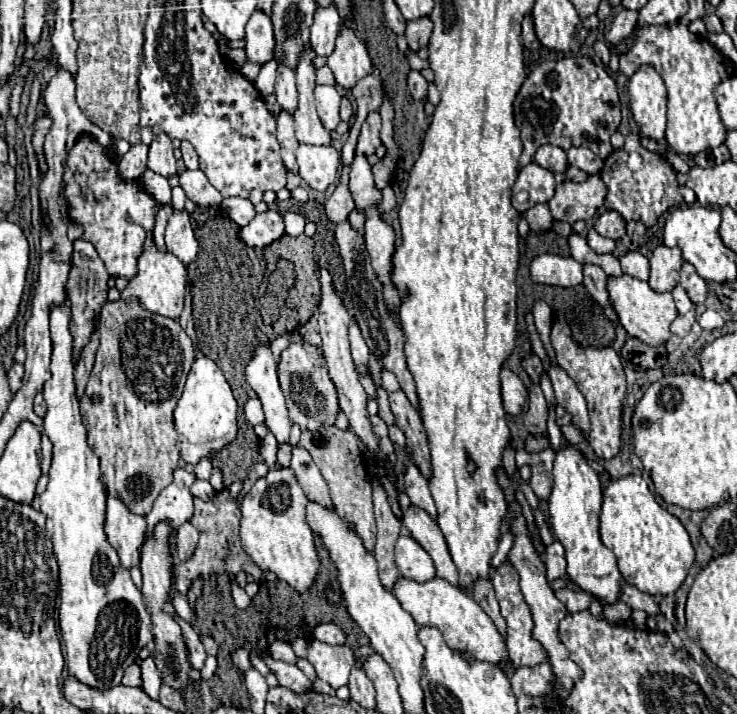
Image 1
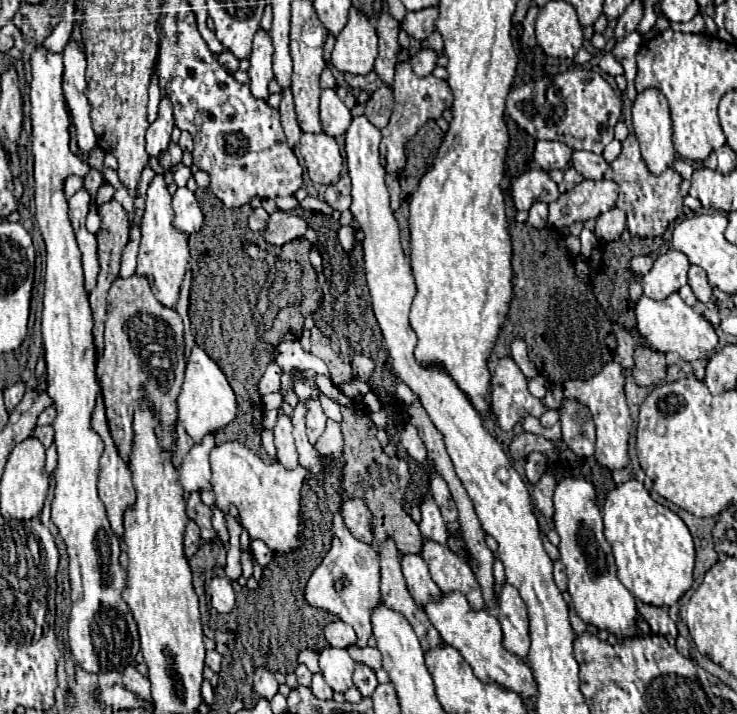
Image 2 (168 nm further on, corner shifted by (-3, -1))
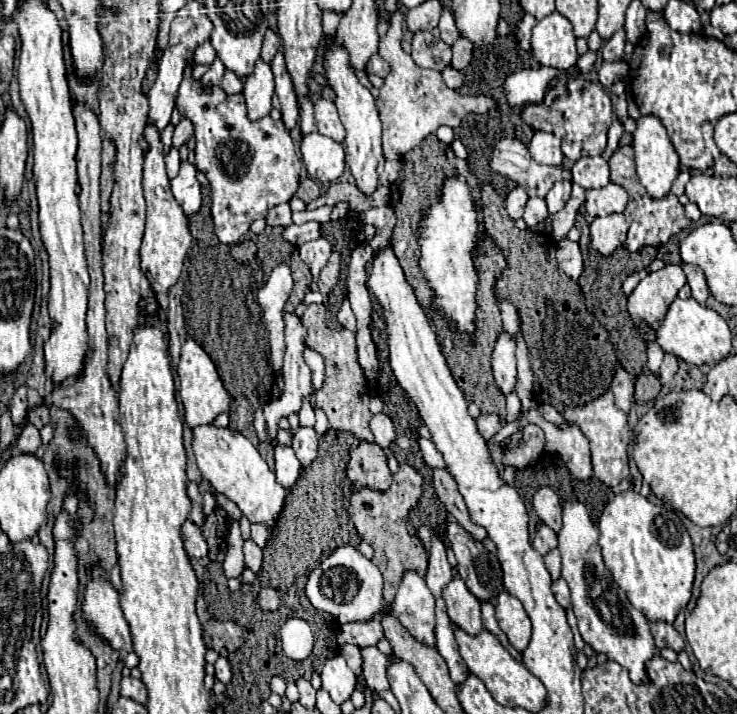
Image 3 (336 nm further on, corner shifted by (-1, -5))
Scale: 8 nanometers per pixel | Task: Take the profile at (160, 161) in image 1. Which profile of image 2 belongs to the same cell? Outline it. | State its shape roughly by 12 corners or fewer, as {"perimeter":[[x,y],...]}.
{"perimeter":[[161,97],[159,115],[147,129],[147,153],[167,151],[173,131],[173,111]]}

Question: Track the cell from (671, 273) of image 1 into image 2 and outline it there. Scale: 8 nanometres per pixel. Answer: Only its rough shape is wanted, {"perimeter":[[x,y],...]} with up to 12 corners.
{"perimeter":[[669,249],[641,279],[643,293],[665,299],[687,283],[689,261]]}

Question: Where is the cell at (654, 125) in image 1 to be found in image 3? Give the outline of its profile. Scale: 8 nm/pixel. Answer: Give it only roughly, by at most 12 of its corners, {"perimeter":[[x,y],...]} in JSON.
{"perimeter":[[657,117],[637,121],[637,177],[653,199],[667,197],[679,157]]}

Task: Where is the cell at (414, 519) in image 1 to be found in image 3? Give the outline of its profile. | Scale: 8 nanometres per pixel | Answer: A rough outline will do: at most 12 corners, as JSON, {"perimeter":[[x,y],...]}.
{"perimeter":[[455,577],[445,589],[449,619],[467,635],[483,631],[481,603]]}

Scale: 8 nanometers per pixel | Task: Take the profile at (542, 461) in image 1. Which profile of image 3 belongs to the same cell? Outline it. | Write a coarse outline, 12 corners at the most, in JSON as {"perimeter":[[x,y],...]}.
{"perimeter":[[541,487],[533,497],[539,519],[561,531],[559,497]]}

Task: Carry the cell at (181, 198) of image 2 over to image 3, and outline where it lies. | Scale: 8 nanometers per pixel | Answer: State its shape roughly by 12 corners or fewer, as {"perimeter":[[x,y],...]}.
{"perimeter":[[181,161],[171,191],[187,217],[199,211],[197,167]]}

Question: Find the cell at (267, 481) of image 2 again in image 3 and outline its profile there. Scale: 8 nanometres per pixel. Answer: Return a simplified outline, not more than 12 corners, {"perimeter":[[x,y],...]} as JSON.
{"perimeter":[[193,429],[203,479],[273,529],[287,489],[247,437]]}

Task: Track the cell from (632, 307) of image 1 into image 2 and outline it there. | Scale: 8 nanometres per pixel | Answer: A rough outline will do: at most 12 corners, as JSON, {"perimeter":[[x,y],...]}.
{"perimeter":[[677,293],[635,301],[649,347],[685,361],[719,343],[713,325]]}

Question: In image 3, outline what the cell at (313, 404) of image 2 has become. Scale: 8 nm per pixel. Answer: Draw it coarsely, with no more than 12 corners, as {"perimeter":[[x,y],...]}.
{"perimeter":[[299,427],[291,447],[303,467],[317,457],[319,435]]}

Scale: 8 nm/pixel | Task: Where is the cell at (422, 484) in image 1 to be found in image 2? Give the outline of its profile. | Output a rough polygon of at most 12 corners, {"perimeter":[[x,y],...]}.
{"perimeter":[[435,499],[421,501],[419,529],[425,539],[447,545],[447,525]]}

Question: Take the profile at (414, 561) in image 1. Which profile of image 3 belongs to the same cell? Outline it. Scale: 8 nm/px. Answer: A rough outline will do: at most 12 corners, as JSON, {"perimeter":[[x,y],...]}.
{"perimeter":[[415,571],[403,575],[389,613],[435,647],[435,599]]}

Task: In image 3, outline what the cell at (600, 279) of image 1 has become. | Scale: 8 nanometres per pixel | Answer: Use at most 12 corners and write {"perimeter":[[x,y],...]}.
{"perimeter":[[625,369],[613,377],[611,391],[615,405],[631,411],[633,377]]}

